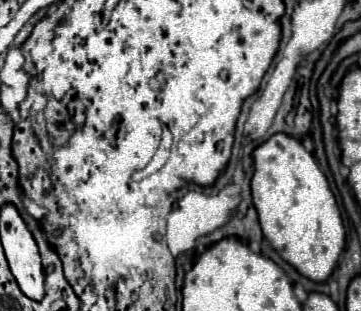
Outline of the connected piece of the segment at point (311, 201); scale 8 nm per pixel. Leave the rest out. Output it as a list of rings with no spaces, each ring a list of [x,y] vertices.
[[[275,134],[259,148],[255,148],[253,162],[255,162],[255,172],[251,178],[251,192],[253,192],[253,204],[259,214],[263,236],[269,240],[275,252],[287,264],[291,264],[301,276],[313,282],[327,282],[333,270],[337,268],[337,260],[345,248],[345,228],[325,174],[319,170],[313,156],[303,148],[303,144],[297,138],[291,138],[287,134]]]

